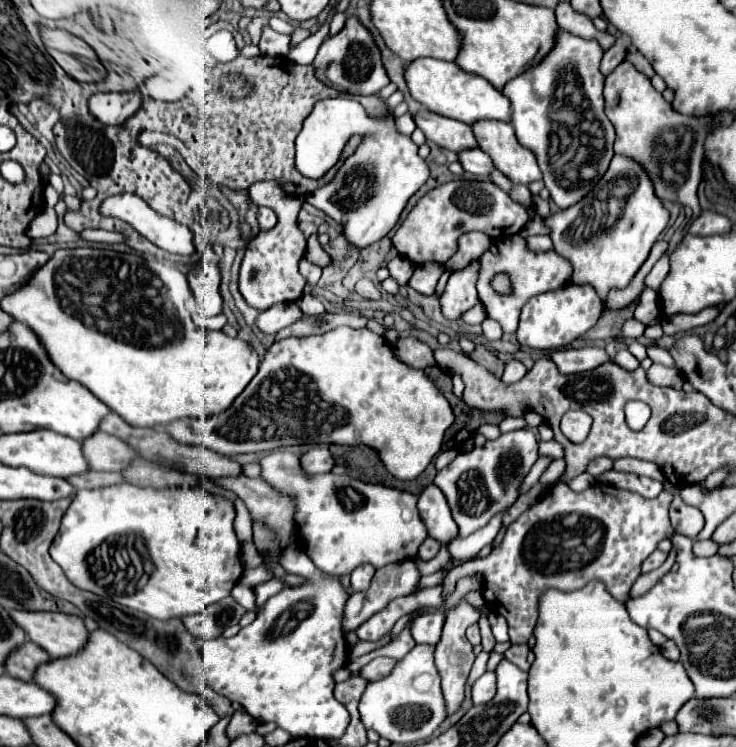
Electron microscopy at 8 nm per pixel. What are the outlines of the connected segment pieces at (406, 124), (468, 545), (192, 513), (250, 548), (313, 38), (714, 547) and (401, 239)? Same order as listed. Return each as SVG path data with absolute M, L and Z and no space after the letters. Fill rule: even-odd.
M404 114L404 116L396 118L396 130L398 130L400 134L410 136L410 134L414 132L414 128L416 128L416 124L412 122L412 116L410 116L410 114Z
M498 514L496 518L492 518L484 528L476 530L474 534L466 536L466 538L454 538L452 542L446 544L446 550L452 558L468 558L468 556L476 556L486 544L490 544L498 530L500 530L500 522L502 522L502 514Z
M124 482L98 490L82 490L62 516L60 532L50 546L50 556L68 580L82 590L112 598L158 620L184 618L230 596L234 584L240 580L244 568L234 518L234 504L204 488L156 490Z
M252 542L242 546L242 562L244 562L244 568L256 568L262 564L262 554Z
M332 6L332 10L328 12L326 22L318 28L318 32L310 34L306 40L302 40L300 44L296 44L296 46L292 46L292 48L290 48L288 58L292 58L294 62L300 62L300 64L312 64L312 58L316 56L316 52L318 52L320 44L324 42L324 38L328 36L330 20L332 20L332 16L334 16L334 14L336 14L336 6Z
M711 539L694 541L693 547L698 547L698 549L694 549L693 551L698 557L710 557L716 554L719 548L718 544Z
M452 180L444 182L428 194L424 194L418 204L410 210L406 220L400 224L392 236L394 248L412 262L412 244L424 244L424 254L428 260L450 260L456 252L458 236L462 232L478 230L490 238L500 238L520 232L528 222L528 208L520 202L514 202L508 192L488 180Z

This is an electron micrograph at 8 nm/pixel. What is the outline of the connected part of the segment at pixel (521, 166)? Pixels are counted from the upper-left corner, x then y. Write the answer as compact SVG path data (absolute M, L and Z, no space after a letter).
M478 120L472 124L472 132L480 150L484 150L494 166L512 182L530 184L542 178L536 156L516 142L516 134L508 122Z

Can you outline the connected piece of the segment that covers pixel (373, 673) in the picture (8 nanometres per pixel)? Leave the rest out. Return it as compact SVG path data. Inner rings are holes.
M374 658L372 662L368 662L362 670L360 670L360 676L368 682L372 680L378 680L378 678L384 678L384 674L388 674L388 670L392 670L396 662L392 662L392 658Z

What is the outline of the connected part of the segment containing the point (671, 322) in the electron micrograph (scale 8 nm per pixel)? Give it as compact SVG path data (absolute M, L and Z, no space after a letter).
M704 308L698 314L676 314L676 316L666 316L662 320L662 328L664 334L678 334L678 332L686 332L692 330L696 326L702 326L706 322L712 322L718 316L718 308Z

